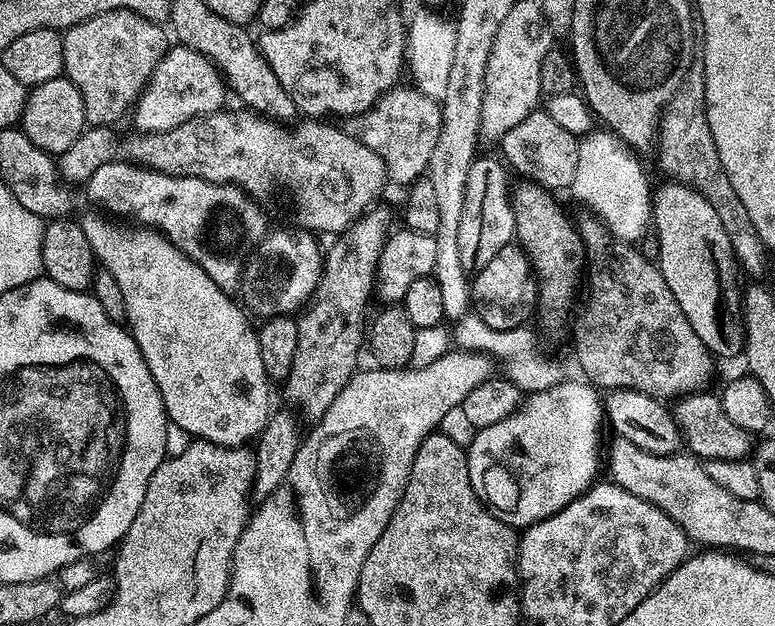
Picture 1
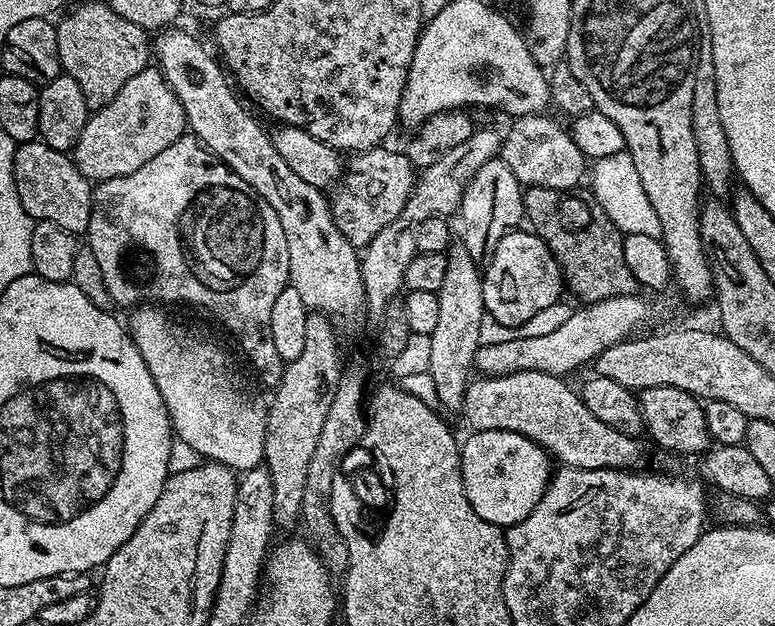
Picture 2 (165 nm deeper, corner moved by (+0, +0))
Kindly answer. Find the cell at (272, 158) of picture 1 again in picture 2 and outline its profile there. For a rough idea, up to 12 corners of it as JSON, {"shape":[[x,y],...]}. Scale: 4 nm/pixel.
{"shape":[[381,146],[351,157],[330,196],[358,250],[401,213],[416,170]]}

